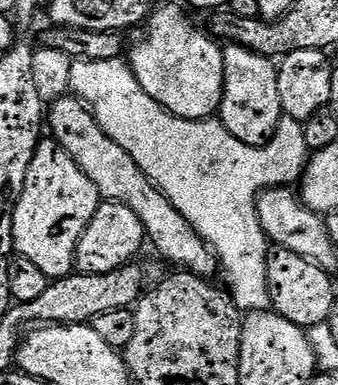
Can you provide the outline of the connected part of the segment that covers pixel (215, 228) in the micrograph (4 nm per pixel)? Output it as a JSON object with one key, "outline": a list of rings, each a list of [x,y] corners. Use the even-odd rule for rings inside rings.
{"outline":[[[123,58],[107,59],[106,61],[98,61],[97,59],[76,59],[70,69],[70,85],[69,92],[75,98],[80,99],[84,106],[92,112],[92,116],[98,121],[100,128],[106,133],[106,137],[110,137],[110,141],[114,141],[118,145],[122,145],[122,149],[126,149],[126,153],[130,153],[130,157],[134,157],[134,165],[138,165],[138,169],[142,169],[142,173],[146,173],[146,177],[154,184],[157,189],[165,195],[170,201],[170,205],[174,205],[174,209],[178,209],[178,213],[182,213],[182,217],[186,217],[186,221],[197,231],[216,253],[219,266],[224,271],[223,282],[226,284],[227,290],[230,292],[232,299],[236,302],[241,312],[251,313],[259,310],[262,305],[264,292],[268,290],[268,257],[270,254],[270,244],[266,233],[260,224],[260,218],[256,212],[256,201],[261,194],[273,187],[293,186],[303,178],[304,170],[310,158],[310,152],[306,145],[305,131],[303,122],[289,115],[282,115],[278,129],[275,130],[274,137],[265,147],[251,147],[246,145],[246,141],[238,141],[238,137],[234,137],[234,133],[230,133],[230,129],[226,129],[219,118],[210,119],[179,119],[177,115],[171,115],[165,107],[158,101],[154,101],[154,97],[150,97],[150,93],[146,93],[146,89],[142,89],[142,85],[138,85],[138,77],[134,77],[131,66]]]}

